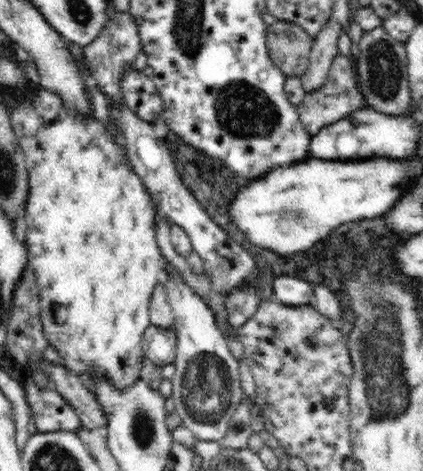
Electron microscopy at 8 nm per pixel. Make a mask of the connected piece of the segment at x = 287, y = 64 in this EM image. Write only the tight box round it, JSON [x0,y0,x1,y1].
[266,20,313,76]

